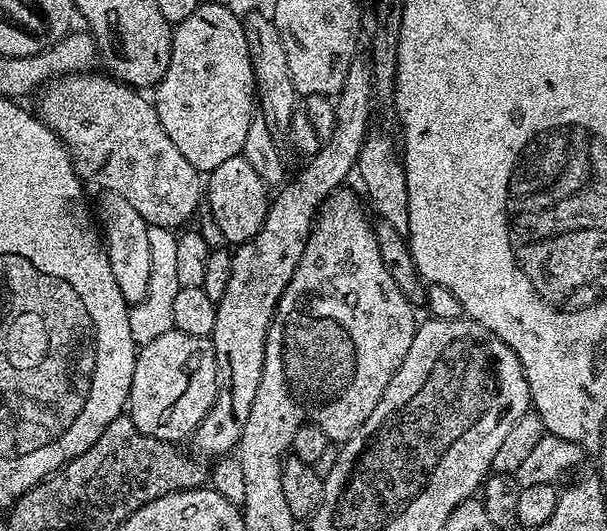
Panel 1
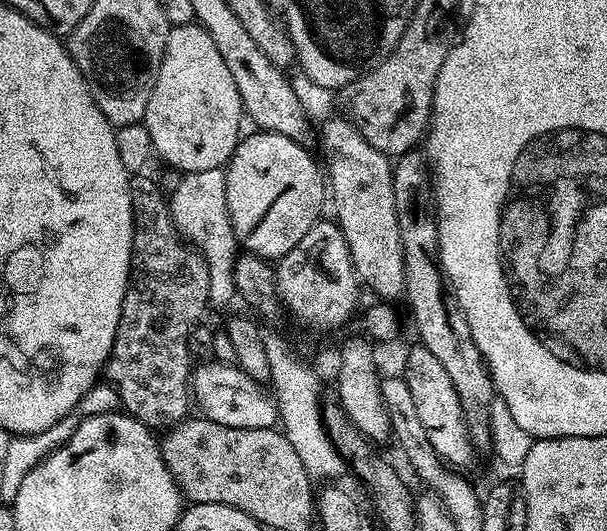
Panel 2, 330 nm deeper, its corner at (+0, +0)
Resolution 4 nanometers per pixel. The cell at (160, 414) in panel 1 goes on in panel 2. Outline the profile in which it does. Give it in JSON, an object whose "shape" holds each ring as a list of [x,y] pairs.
{"shape":[[[200,362],[192,374],[195,403],[205,417],[222,426],[235,428],[270,428],[277,423],[277,405],[273,393],[261,381],[243,372],[235,364]]]}

